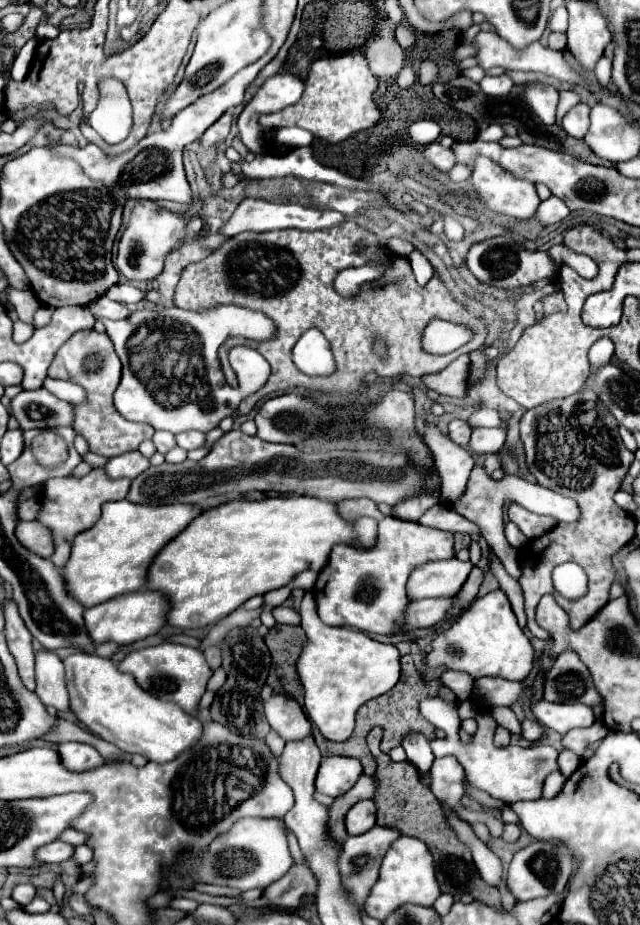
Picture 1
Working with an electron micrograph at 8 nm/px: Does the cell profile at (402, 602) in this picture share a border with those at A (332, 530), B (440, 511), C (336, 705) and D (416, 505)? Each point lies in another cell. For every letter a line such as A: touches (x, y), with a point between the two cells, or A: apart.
A: touches (350, 544)
B: touches (435, 528)
C: touches (332, 625)
D: touches (404, 519)

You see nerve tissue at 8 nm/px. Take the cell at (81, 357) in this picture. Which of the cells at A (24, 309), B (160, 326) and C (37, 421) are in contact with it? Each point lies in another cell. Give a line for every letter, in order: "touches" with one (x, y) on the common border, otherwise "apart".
A: apart
B: touches (118, 386)
C: touches (73, 415)

